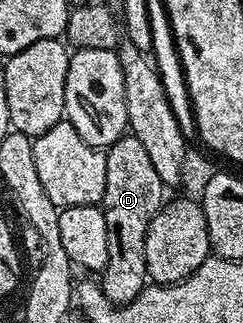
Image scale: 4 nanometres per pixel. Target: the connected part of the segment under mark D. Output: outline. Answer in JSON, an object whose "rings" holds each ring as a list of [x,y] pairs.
{"rings":[[[125,134],[113,142],[106,152],[106,190],[102,211],[106,218],[106,250],[108,261],[98,283],[112,304],[129,304],[146,287],[146,234],[153,218],[165,203],[166,185],[158,178],[142,142]]]}

